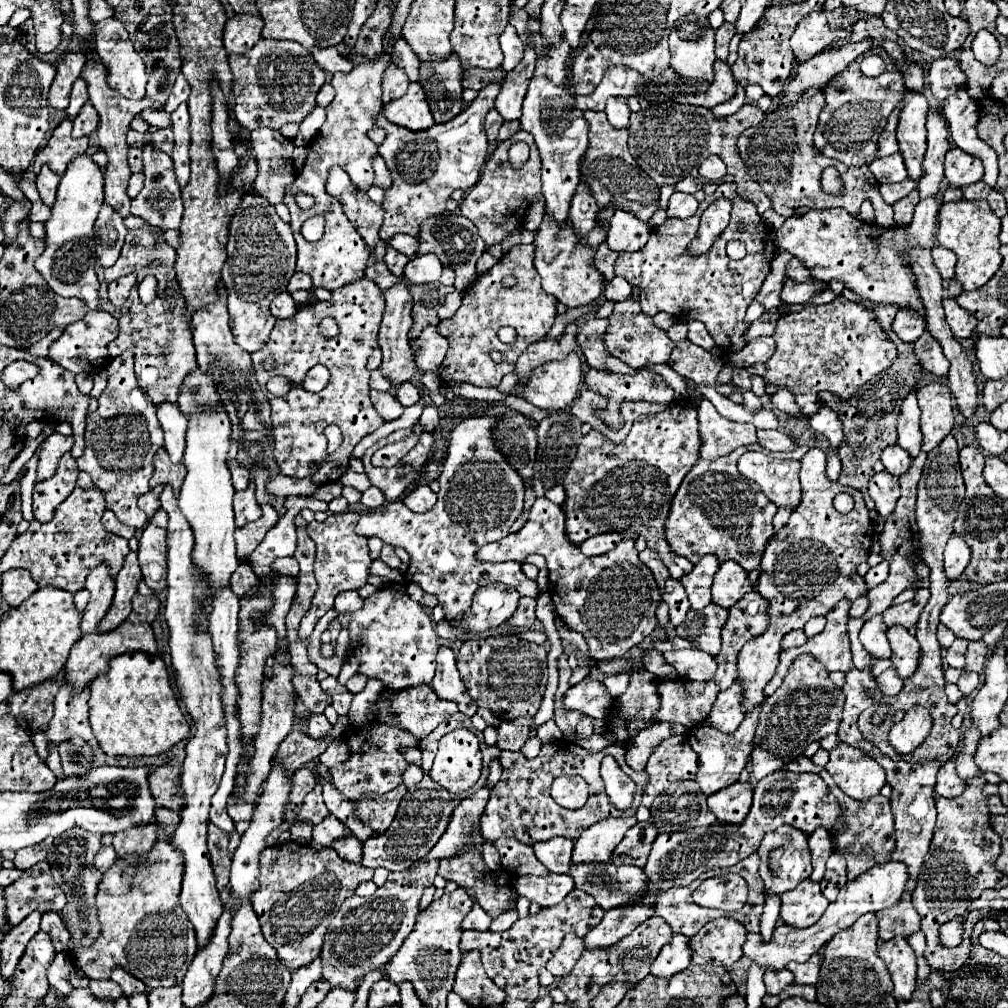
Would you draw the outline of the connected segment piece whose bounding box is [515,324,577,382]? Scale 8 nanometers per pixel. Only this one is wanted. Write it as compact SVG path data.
M567 324L561 338L553 338L553 340L545 338L527 346L527 350L519 356L515 368L519 372L519 380L525 382L537 366L551 360L563 360L569 352L573 352L577 346L575 334L577 334L577 324Z

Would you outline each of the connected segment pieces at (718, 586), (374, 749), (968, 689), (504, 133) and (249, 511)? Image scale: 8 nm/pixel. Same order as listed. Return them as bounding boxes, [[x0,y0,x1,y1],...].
[[713,562,755,608],[329,724,419,800],[957,672,979,696],[497,120,520,146],[233,480,261,528]]

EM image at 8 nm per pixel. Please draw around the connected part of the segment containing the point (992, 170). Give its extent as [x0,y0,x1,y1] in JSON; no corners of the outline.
[943,86,997,188]

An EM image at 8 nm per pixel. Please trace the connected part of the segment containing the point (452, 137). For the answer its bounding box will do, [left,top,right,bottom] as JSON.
[375,84,499,240]

